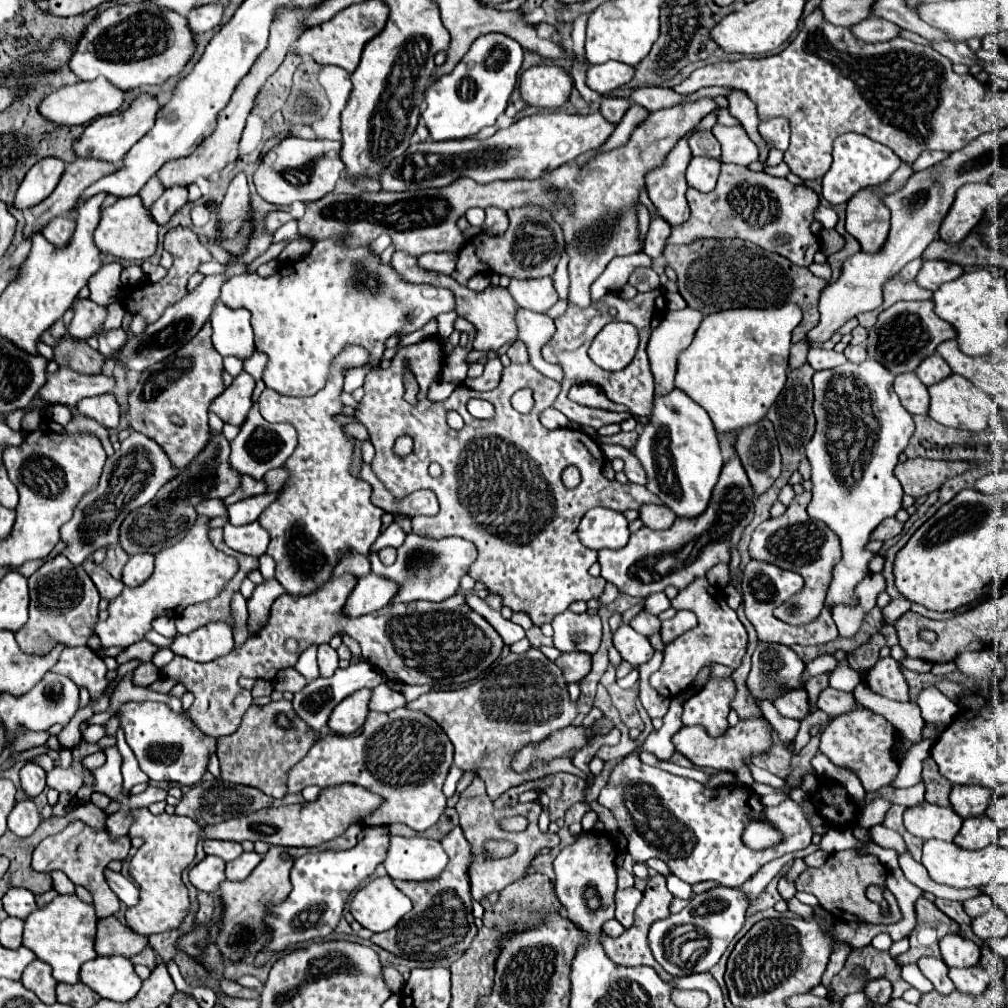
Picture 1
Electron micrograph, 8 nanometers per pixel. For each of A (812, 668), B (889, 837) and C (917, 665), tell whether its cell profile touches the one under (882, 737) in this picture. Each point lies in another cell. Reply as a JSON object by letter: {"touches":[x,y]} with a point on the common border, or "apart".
{"A":"apart","B":"apart","C":"apart"}

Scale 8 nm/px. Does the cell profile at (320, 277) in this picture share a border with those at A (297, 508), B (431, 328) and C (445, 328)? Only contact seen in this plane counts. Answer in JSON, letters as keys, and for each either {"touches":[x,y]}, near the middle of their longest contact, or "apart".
{"A":{"touches":[328,376]},"B":{"touches":[416,329]},"C":{"touches":[443,312]}}

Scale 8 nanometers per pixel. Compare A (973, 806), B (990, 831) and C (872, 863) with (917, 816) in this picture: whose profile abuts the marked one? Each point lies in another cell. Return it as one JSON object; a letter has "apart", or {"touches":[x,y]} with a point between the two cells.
{"A":{"touches":[956,812]},"B":{"touches":[959,830]},"C":"apart"}

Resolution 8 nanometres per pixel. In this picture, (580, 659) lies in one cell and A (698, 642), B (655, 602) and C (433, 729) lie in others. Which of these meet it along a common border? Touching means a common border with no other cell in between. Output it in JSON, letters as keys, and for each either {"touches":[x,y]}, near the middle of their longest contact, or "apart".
{"A":"apart","B":"apart","C":"apart"}

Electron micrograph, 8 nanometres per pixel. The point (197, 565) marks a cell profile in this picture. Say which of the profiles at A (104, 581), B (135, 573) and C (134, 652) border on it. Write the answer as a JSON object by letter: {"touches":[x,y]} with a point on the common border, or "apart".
{"A":{"touches":[117,595]},"B":{"touches":[147,579]},"C":{"touches":[135,643]}}

